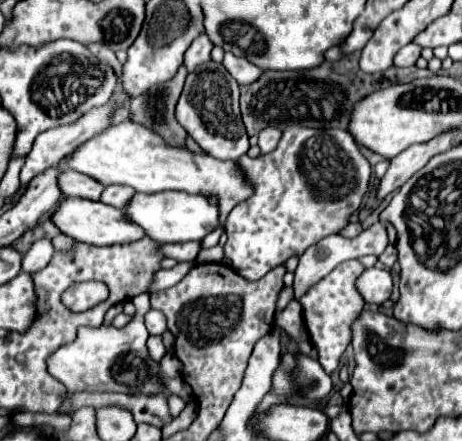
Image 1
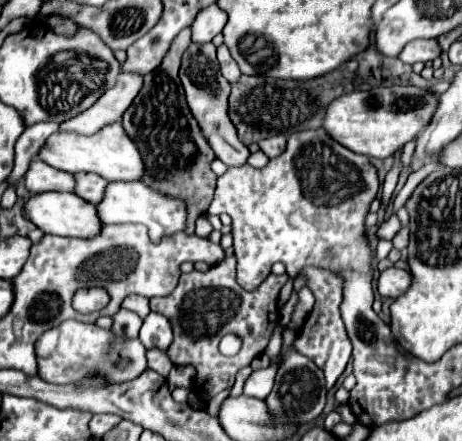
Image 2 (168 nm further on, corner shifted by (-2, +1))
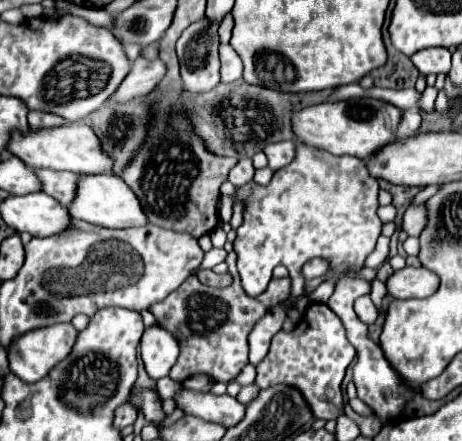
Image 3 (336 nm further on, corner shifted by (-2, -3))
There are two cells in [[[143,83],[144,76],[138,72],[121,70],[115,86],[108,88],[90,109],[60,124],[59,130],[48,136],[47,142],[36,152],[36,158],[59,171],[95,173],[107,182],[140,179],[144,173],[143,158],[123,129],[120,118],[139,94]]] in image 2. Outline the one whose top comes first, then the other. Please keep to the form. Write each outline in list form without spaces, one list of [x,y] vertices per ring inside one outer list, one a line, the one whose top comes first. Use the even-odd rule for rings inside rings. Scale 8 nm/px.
[[[121,70],[113,88],[108,88],[90,109],[60,124],[59,130],[88,136],[107,124],[120,122],[123,113],[139,94],[143,83],[144,76],[138,72]]]
[[[121,122],[107,124],[93,135],[80,135],[71,131],[58,130],[48,136],[47,142],[36,152],[36,158],[44,161],[47,165],[75,174],[76,172],[95,173],[113,181],[137,181],[143,176],[143,158],[132,143]]]

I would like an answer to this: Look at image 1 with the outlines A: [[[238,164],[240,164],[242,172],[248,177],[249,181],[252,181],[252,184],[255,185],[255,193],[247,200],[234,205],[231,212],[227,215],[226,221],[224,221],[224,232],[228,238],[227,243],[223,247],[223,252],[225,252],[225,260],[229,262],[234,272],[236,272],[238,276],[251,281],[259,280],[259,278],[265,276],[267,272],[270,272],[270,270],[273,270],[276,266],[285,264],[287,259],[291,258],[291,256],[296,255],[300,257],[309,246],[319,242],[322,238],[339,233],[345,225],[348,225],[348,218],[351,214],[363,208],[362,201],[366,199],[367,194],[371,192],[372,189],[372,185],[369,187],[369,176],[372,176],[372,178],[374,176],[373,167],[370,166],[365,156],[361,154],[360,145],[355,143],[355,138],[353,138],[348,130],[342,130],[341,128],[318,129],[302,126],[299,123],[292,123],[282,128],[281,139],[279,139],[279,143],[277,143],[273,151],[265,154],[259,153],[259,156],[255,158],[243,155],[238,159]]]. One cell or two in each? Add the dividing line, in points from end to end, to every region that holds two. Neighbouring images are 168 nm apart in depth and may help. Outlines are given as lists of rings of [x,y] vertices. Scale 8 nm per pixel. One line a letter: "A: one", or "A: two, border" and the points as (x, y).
A: one

